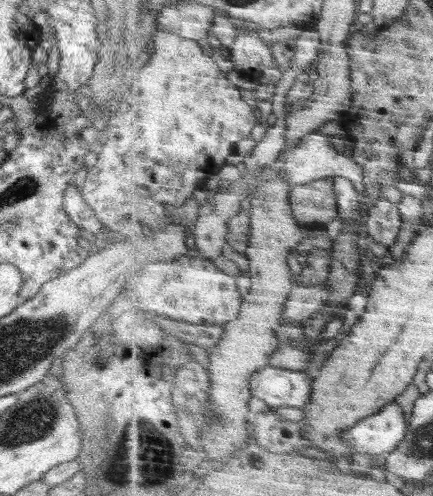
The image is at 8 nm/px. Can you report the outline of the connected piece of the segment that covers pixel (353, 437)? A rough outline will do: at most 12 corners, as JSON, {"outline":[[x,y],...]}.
{"outline":[[401,404],[343,431],[356,454],[393,452],[408,433]]}

